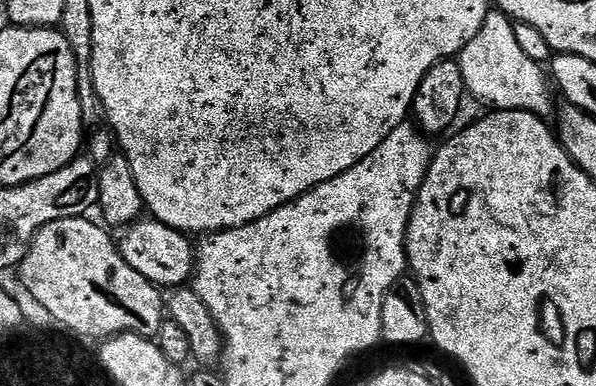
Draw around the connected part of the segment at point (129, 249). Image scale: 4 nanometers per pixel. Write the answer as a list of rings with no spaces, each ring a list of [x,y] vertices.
[[[142,216],[121,231],[122,238],[117,239],[118,250],[144,276],[144,280],[159,288],[185,286],[191,281],[196,261],[196,246],[182,231],[163,222],[157,222],[152,216]]]

